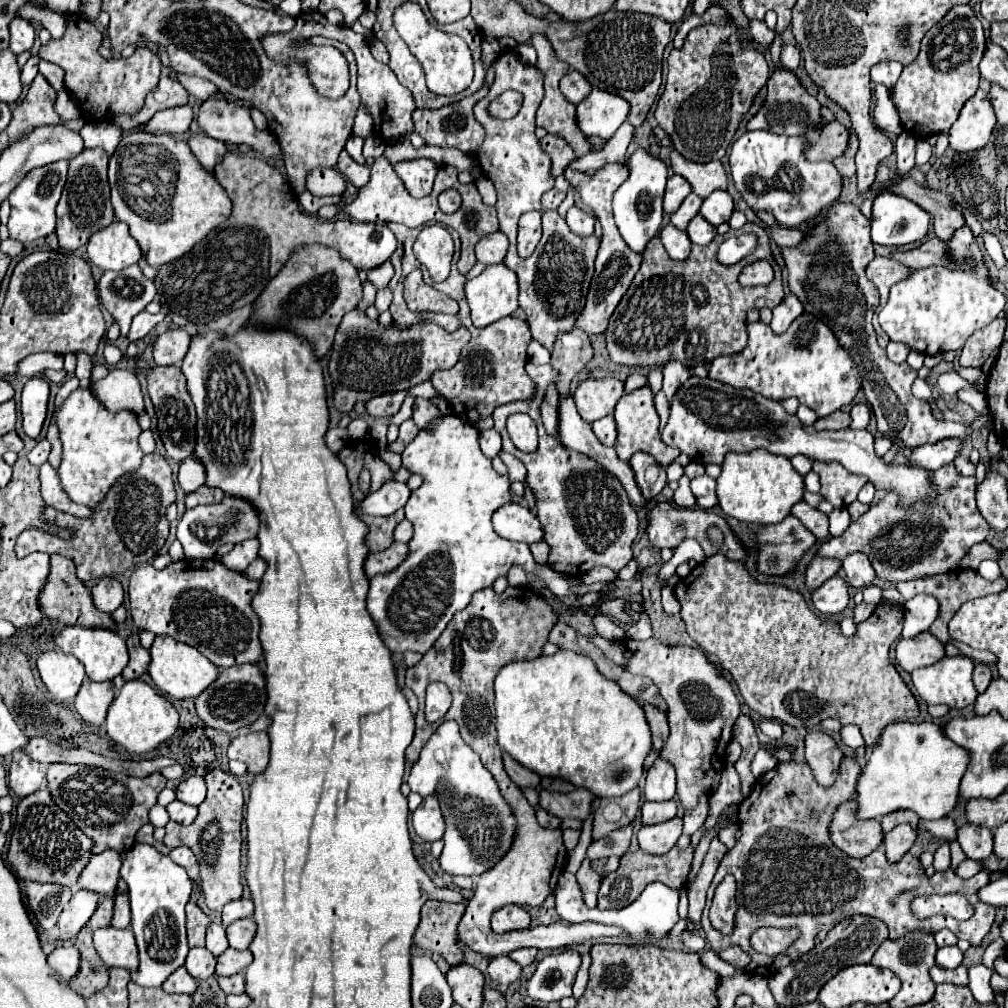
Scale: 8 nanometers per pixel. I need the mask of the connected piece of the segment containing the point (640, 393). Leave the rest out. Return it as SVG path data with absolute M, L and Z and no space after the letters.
M648 385L632 391L632 393L626 393L616 409L614 409L614 419L616 419L616 429L618 429L618 439L616 439L616 453L622 461L628 461L636 451L646 451L650 453L660 465L670 465L678 455L680 451L674 449L674 447L668 447L668 445L662 445L662 439L660 439L660 433L658 433L658 425L660 425L660 419L658 419L658 413L656 413L656 407L654 407L654 395L650 391Z

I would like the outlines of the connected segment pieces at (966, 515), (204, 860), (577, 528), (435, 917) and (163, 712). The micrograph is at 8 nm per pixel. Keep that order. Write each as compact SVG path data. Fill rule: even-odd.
M954 463L934 471L934 483L938 485L940 503L934 507L898 509L898 497L888 493L882 501L872 503L870 509L858 517L842 535L828 537L816 551L816 557L832 557L844 561L854 551L868 555L876 575L884 581L908 581L924 575L948 573L966 555L974 543L986 541L990 531L988 523L980 515L974 497L974 477L962 477L954 469Z
M212 769L206 777L208 795L204 803L198 805L198 817L192 825L178 825L170 821L166 825L164 845L180 847L186 845L194 851L200 863L200 881L202 891L206 897L206 905L216 911L222 909L226 903L242 897L242 819L244 819L244 795L240 783L234 779L232 773L222 769Z
M527 363L526 372L538 385L538 393L534 401L513 401L511 403L498 406L494 409L492 417L496 431L502 435L502 449L506 453L512 453L514 457L518 457L526 469L528 469L528 477L526 477L526 485L530 485L530 489L536 493L536 505L538 505L538 519L542 521L542 529L546 529L546 543L550 545L550 555L548 555L548 565L554 571L562 571L568 573L572 577L582 577L586 571L590 571L596 565L604 565L610 567L612 571L620 571L630 559L632 559L632 541L638 535L638 517L636 511L632 509L626 491L622 489L620 481L616 477L612 477L608 471L604 471L596 461L592 461L590 457L584 457L582 453L564 449L554 437L550 437L542 425L542 417L540 417L540 403L544 401L546 389L551 384L555 385L559 373L549 364L537 366ZM514 413L526 413L536 421L538 425L538 449L532 453L524 453L520 449L514 447L514 443L508 437L506 431L506 421L509 415Z
M426 901L414 935L416 947L442 955L450 965L458 965L462 961L462 949L456 945L456 925L464 909L464 903Z
M140 679L124 683L120 693L112 701L112 705L108 709L108 717L106 717L108 737L114 743L126 747L130 753L138 753L138 755L160 747L164 741L168 741L176 733L176 729L178 729L176 707Z

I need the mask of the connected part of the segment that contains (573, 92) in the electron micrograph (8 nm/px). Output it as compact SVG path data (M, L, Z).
M570 71L568 75L564 75L562 77L562 81L560 81L560 91L564 93L564 97L570 101L570 103L574 103L574 105L578 105L588 93L590 93L590 83L586 81L586 77L582 75L582 73L578 73L578 71Z

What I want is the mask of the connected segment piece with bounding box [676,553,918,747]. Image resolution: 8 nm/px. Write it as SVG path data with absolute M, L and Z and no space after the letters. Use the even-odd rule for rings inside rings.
M722 553L704 559L688 577L680 579L676 583L676 597L682 605L680 615L688 635L704 653L720 659L722 667L738 683L744 703L766 719L814 731L820 721L832 717L842 725L858 725L866 745L874 747L886 725L918 717L918 703L888 657L890 645L900 637L904 625L904 609L898 605L878 603L874 613L858 623L856 635L844 637L838 631L838 621L814 613L800 593L782 585L754 581L742 561L726 559Z

